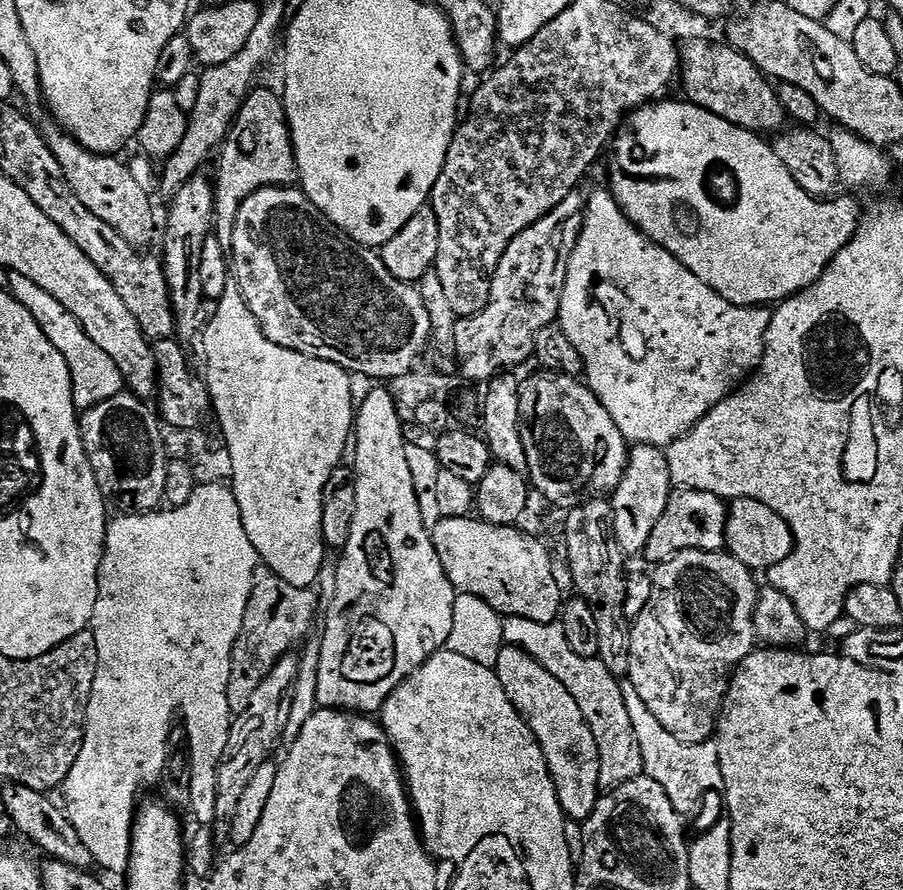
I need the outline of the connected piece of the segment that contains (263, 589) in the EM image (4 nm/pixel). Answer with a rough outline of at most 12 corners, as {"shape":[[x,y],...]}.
{"shape":[[257,567],[227,690],[234,716],[309,632],[313,589]]}

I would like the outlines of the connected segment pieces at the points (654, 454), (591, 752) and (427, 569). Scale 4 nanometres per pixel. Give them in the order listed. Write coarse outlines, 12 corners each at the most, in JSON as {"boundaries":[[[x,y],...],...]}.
{"boundaries":[[[632,444],[612,536],[639,557],[674,491],[668,457]],[[501,647],[506,698],[534,734],[565,817],[600,801],[598,745],[570,691]],[[397,397],[354,412],[320,708],[379,713],[447,645]]]}

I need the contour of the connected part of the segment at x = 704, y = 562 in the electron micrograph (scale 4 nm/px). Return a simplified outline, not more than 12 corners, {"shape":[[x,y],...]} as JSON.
{"shape":[[723,552],[657,563],[630,624],[635,699],[713,739],[757,647],[753,569]]}

